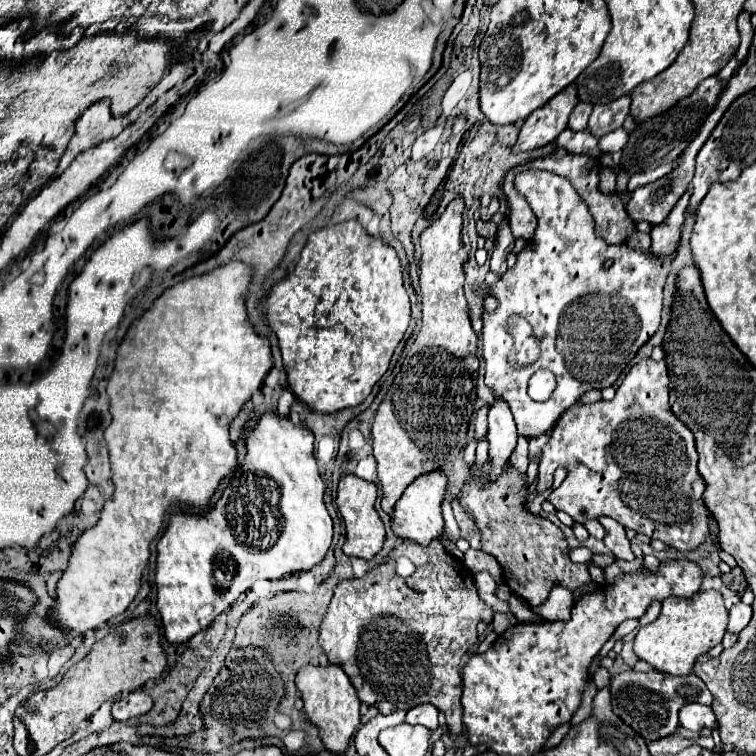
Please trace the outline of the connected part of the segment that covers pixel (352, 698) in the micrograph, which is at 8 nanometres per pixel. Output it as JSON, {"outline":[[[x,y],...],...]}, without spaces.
{"outline":[[[328,664],[324,668],[302,666],[296,674],[296,688],[304,700],[304,712],[308,720],[320,728],[324,746],[336,754],[342,754],[348,748],[354,732],[360,728],[360,700],[346,672],[336,664]]]}

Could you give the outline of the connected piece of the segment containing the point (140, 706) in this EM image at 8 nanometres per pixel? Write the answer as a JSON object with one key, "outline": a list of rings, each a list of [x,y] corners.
{"outline":[[[142,690],[138,692],[130,692],[128,696],[124,696],[122,700],[116,700],[112,704],[112,716],[118,720],[118,722],[124,722],[128,718],[134,718],[134,716],[142,716],[146,712],[150,712],[154,706],[152,698],[148,694],[144,694]]]}

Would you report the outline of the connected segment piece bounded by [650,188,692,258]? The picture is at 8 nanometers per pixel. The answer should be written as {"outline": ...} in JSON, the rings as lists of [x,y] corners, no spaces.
{"outline":[[[688,188],[686,194],[676,204],[676,208],[672,210],[672,214],[668,216],[668,222],[662,222],[660,226],[652,228],[652,232],[650,232],[650,236],[652,236],[652,254],[656,254],[658,258],[666,258],[666,256],[674,254],[674,250],[678,248],[680,228],[682,228],[682,222],[684,222],[684,212],[688,208],[690,194],[692,192]]]}

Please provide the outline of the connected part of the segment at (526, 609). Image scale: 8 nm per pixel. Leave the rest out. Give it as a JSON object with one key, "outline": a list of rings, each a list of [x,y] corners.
{"outline":[[[510,594],[508,606],[510,606],[510,612],[514,614],[514,618],[516,618],[518,622],[542,622],[542,620],[544,620],[544,618],[540,618],[540,616],[528,606],[528,602],[520,600],[516,594]]]}

